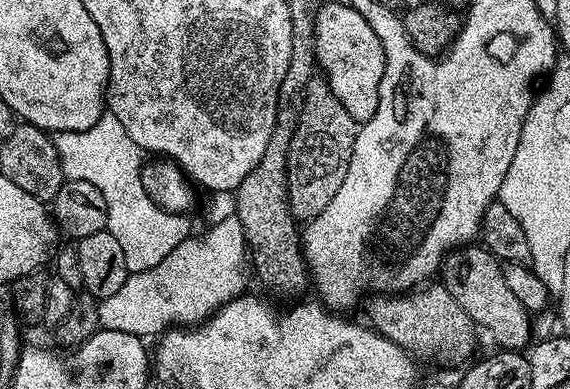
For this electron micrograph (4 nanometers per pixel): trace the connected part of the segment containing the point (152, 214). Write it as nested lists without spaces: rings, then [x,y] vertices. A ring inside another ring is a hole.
[[[110,110],[104,111],[103,116],[97,118],[97,122],[89,130],[56,132],[53,139],[57,148],[57,158],[61,158],[61,170],[64,177],[77,182],[93,182],[93,186],[101,190],[101,198],[105,198],[107,207],[106,229],[113,234],[114,238],[117,238],[118,245],[121,246],[125,256],[128,273],[144,272],[157,266],[157,262],[161,262],[170,252],[177,250],[177,246],[181,246],[181,242],[192,235],[193,228],[187,221],[186,215],[166,212],[164,208],[160,208],[153,202],[153,198],[145,190],[143,185],[145,153],[142,148],[135,145],[133,138],[129,138],[125,126],[117,122],[117,118]]]

